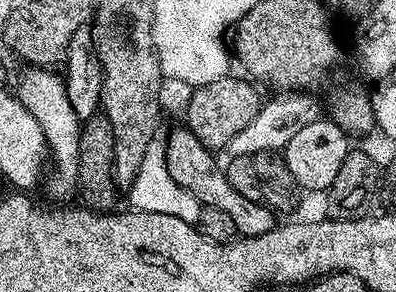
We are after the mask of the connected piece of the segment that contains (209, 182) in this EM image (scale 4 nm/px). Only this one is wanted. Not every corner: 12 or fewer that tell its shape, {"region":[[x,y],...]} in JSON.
{"region":[[192,130],[166,138],[166,168],[201,207],[257,238],[278,218],[230,184]]}

